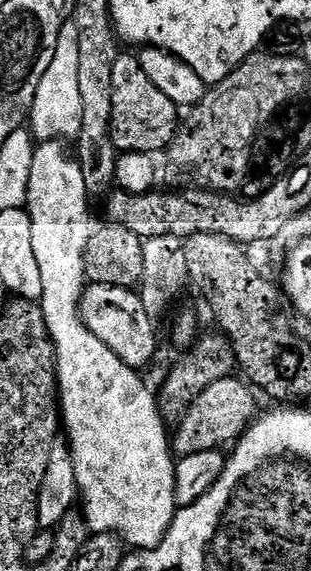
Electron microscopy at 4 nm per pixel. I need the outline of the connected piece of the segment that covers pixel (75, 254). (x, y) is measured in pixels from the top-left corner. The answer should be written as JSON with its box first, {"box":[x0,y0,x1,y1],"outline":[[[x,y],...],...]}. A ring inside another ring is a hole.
{"box":[24,141,178,551],"outline":[[[42,141],[34,148],[32,173],[28,177],[28,193],[24,204],[30,212],[32,249],[36,249],[36,265],[40,265],[42,297],[40,306],[46,318],[46,328],[54,343],[58,365],[58,401],[60,423],[68,440],[74,473],[78,478],[80,507],[86,510],[85,526],[91,532],[113,532],[121,536],[130,549],[151,551],[160,545],[168,533],[178,503],[176,501],[176,459],[172,454],[172,439],[166,435],[165,420],[158,409],[155,392],[146,388],[139,372],[129,367],[96,333],[88,329],[82,319],[82,292],[88,286],[84,269],[84,249],[90,240],[92,222],[90,207],[86,204],[88,192],[84,173],[77,158],[65,151],[58,141]]]}

